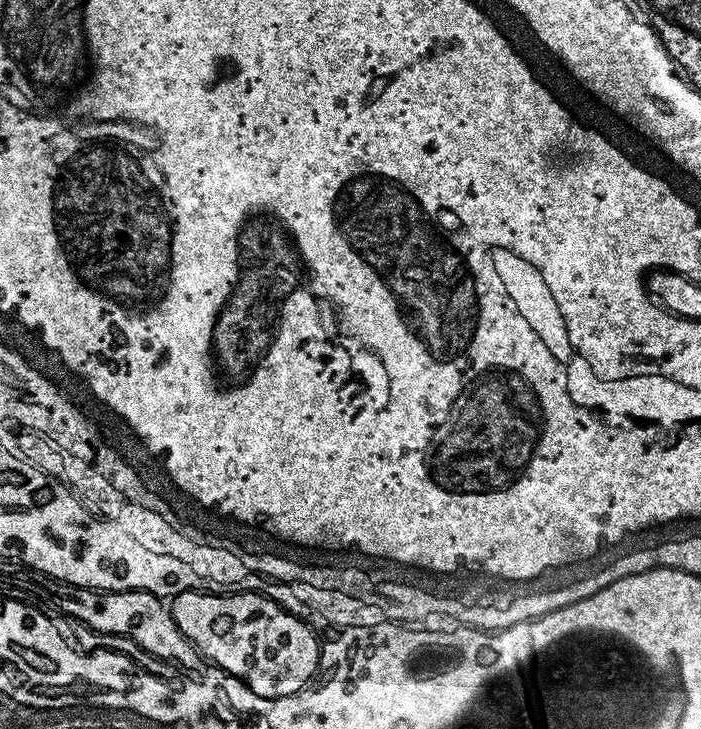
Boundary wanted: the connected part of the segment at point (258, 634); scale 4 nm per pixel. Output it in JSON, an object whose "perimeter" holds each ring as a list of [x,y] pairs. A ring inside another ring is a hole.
{"perimeter":[[[207,591],[178,593],[177,596],[171,597],[170,611],[180,633],[188,640],[189,644],[204,657],[204,659],[212,661],[213,664],[217,664],[223,672],[230,673],[234,679],[245,684],[251,692],[258,694],[267,700],[280,702],[283,701],[284,697],[290,696],[303,688],[307,688],[310,681],[316,675],[316,669],[320,666],[320,659],[316,657],[316,652],[320,647],[316,644],[312,644],[312,636],[308,636],[309,625],[297,616],[294,617],[293,620],[288,620],[288,616],[284,616],[282,605],[276,604],[274,601],[268,600],[267,598],[264,598],[263,600],[255,599],[254,593],[251,595],[240,592],[235,594],[209,594]]]}

